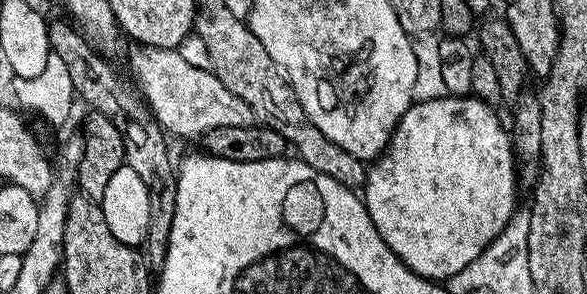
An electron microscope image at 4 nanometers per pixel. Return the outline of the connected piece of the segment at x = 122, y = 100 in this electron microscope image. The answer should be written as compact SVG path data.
M65 21L48 22L50 50L55 55L59 55L63 63L67 63L67 71L71 75L71 87L80 104L82 101L83 104L90 105L88 108L92 112L107 115L107 119L111 119L111 123L119 127L119 135L123 139L125 164L131 167L131 171L137 172L139 179L143 179L143 184L147 187L147 200L151 206L151 223L147 223L143 253L150 266L159 267L165 262L171 222L175 220L177 194L177 173L175 161L169 158L169 145L165 142L167 134L138 96L129 91L116 71L92 49L94 46L84 32L76 24Z

